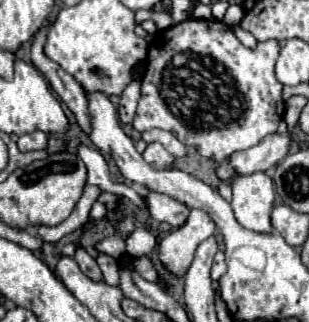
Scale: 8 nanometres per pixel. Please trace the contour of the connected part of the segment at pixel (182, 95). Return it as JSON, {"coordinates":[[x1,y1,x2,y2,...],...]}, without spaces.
{"coordinates":[[189,18,163,32,157,32,149,44,147,70,141,80,141,98,133,128,137,132,151,128,169,130,177,134,185,146,193,146,201,156,223,162,233,152,247,150,259,144,267,134,277,132,277,124,285,112,285,102,281,98,283,84,275,78,277,56,277,40,259,42,255,50,249,50,237,40,233,30,219,20]]}

